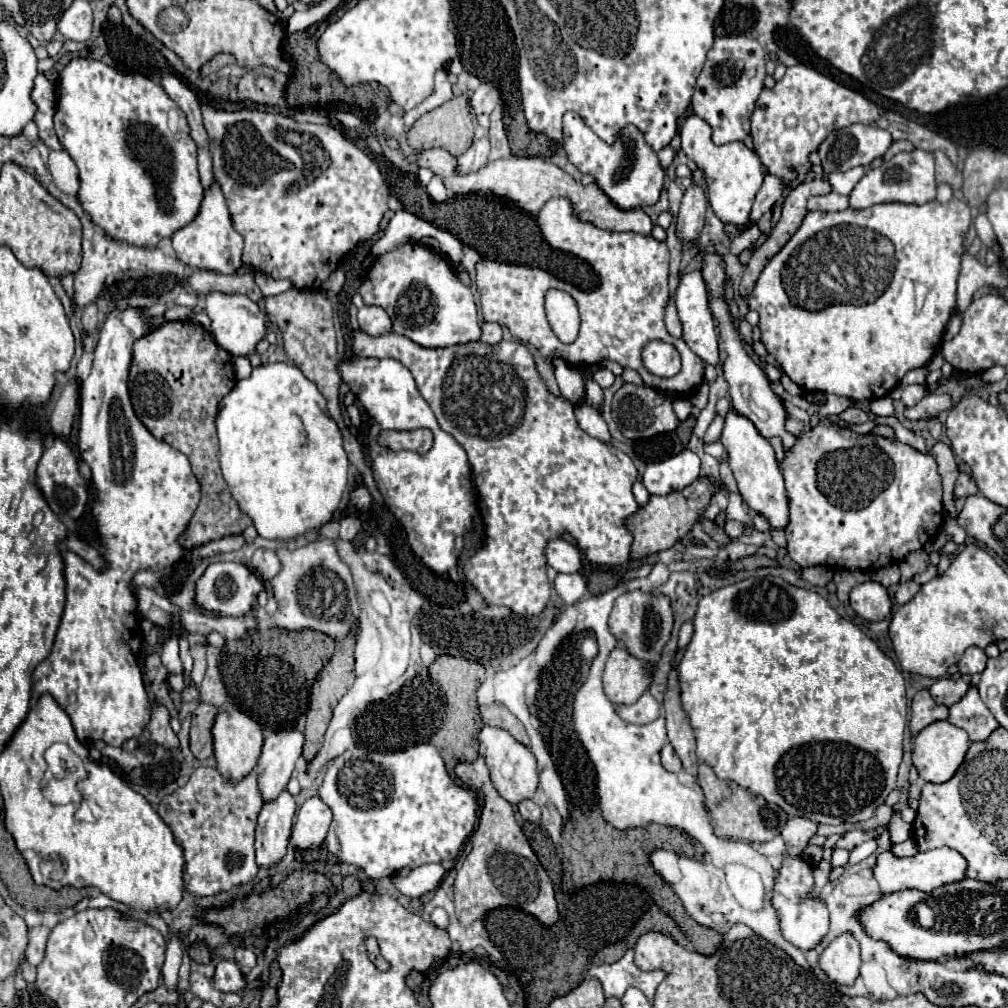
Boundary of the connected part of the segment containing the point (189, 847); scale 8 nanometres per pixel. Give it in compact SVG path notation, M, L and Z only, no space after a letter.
M206 766L196 768L190 780L182 788L174 790L172 794L166 794L160 800L158 814L172 828L176 842L184 848L186 874L188 874L186 890L192 896L216 896L220 892L228 892L236 886L248 884L256 876L258 864L254 860L254 830L256 830L256 818L262 806L264 802L262 802L254 772L246 776L242 782L232 784L232 782L226 782L216 768L206 768Z

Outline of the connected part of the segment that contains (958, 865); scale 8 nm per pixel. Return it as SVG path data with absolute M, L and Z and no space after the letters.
M936 848L936 850L928 850L928 852L918 852L910 858L894 858L890 852L882 852L882 854L878 854L878 862L874 866L874 876L884 894L892 894L898 890L908 890L908 888L916 888L916 890L928 894L934 888L940 888L950 882L960 882L962 878L966 878L966 868L968 868L968 864L966 864L964 856L960 856L960 852L956 852L952 848Z

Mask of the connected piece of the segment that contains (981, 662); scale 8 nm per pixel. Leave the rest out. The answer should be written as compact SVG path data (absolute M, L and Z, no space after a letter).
M972 646L960 658L958 670L960 670L960 674L978 674L978 672L982 672L986 668L986 660L988 660L988 656L984 654L984 650Z

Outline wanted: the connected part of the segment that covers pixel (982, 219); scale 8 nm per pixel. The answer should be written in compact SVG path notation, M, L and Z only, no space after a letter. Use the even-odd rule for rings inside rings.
M978 214L978 216L976 216L974 228L976 228L976 234L978 234L978 238L982 240L982 244L984 244L986 248L992 248L994 242L996 242L996 234L994 234L992 224L988 222L986 214Z

